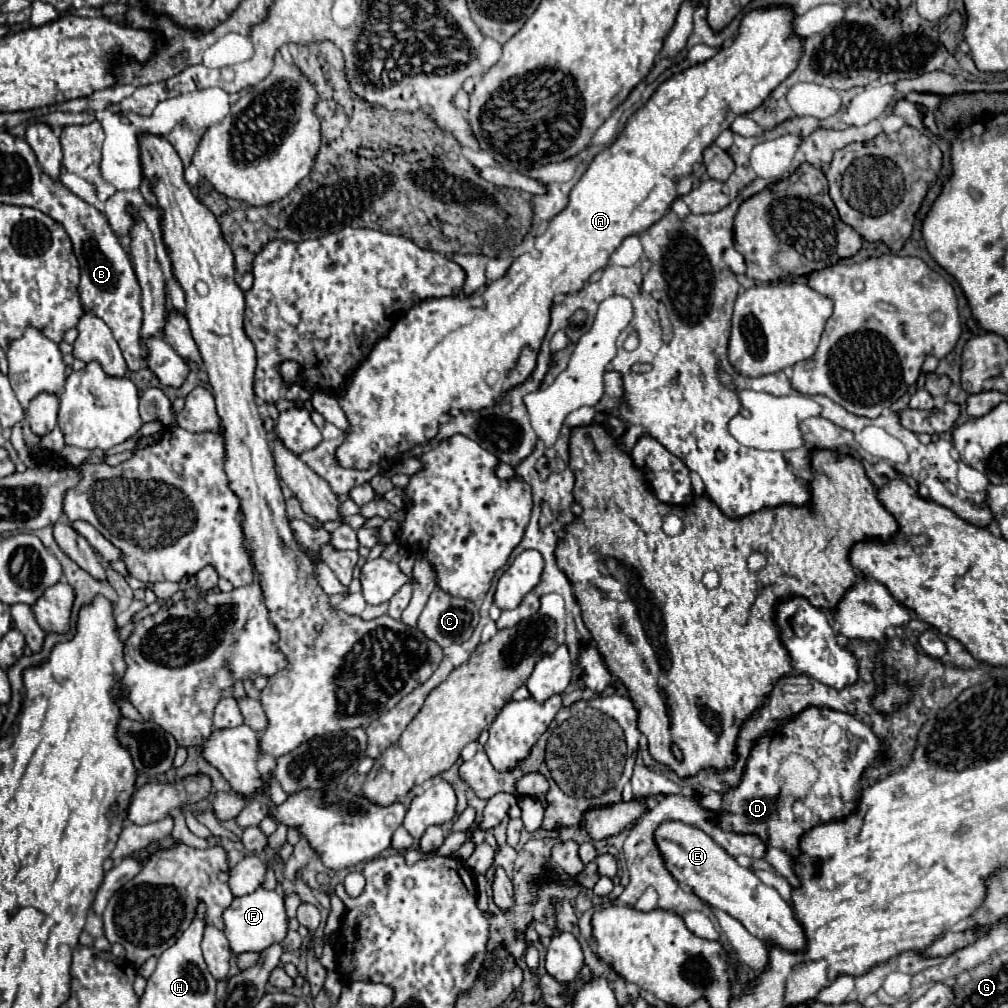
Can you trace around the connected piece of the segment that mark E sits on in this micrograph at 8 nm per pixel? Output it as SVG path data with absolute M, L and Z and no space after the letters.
M662 822L654 832L654 842L668 872L680 884L690 886L702 902L720 908L732 918L740 920L750 934L764 940L766 944L778 944L780 948L792 952L798 952L806 946L804 932L790 904L784 902L774 888L762 884L762 880L750 868L742 868L700 828L684 822Z

